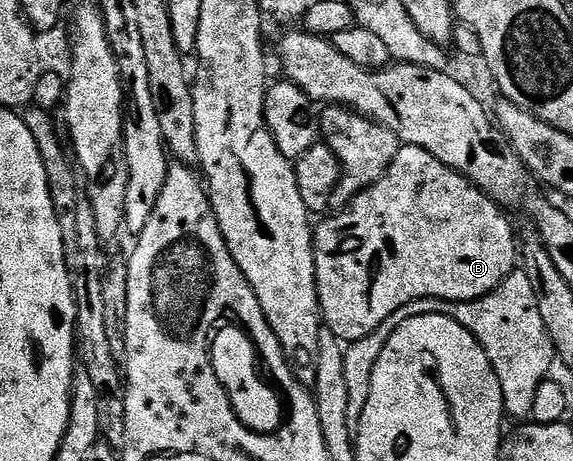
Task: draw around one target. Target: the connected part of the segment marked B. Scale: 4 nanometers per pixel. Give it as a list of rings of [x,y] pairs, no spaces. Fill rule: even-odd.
[[[401,145],[399,152],[396,153],[390,164],[390,168],[373,186],[363,190],[352,203],[336,212],[336,215],[333,213],[331,216],[325,217],[321,221],[325,221],[321,226],[319,223],[315,227],[316,291],[320,297],[320,309],[327,329],[331,330],[340,339],[341,343],[351,344],[370,336],[375,331],[372,326],[378,329],[382,324],[380,318],[386,320],[384,314],[394,316],[394,312],[398,312],[398,308],[402,308],[414,300],[437,298],[438,300],[450,300],[451,302],[469,302],[494,292],[494,288],[498,288],[498,284],[502,284],[502,280],[510,277],[512,271],[517,269],[518,266],[518,238],[517,235],[516,238],[512,235],[512,226],[503,213],[507,214],[483,190],[478,189],[469,178],[459,174],[457,170],[451,170],[449,166],[442,164],[442,160],[438,160],[430,152],[426,152],[417,146]]]

